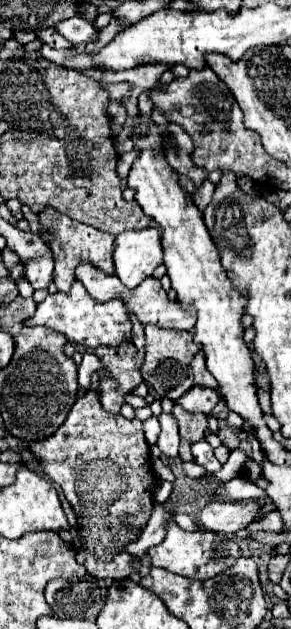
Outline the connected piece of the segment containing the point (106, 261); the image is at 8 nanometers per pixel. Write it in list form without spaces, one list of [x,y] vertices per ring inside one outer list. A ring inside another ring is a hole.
[[[46,207],[46,211],[42,211],[40,215],[40,223],[44,227],[44,231],[52,237],[52,241],[48,243],[50,245],[50,251],[54,255],[54,283],[58,287],[58,291],[62,293],[68,293],[72,283],[76,281],[76,275],[74,275],[74,269],[80,265],[80,263],[92,263],[94,267],[106,271],[108,275],[114,275],[114,261],[112,261],[112,251],[114,251],[114,235],[110,233],[104,233],[100,229],[94,229],[90,225],[84,225],[84,223],[78,223],[62,213],[58,213],[56,209],[52,207]]]

